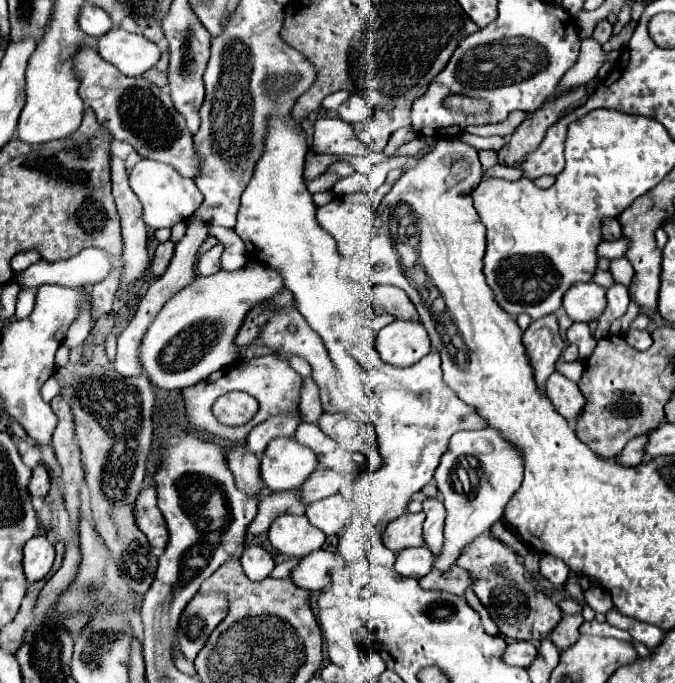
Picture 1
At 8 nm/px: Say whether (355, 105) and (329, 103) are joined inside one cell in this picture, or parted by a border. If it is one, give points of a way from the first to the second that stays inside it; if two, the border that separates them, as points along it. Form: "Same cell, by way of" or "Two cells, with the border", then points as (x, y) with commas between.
Two cells, with the border (337, 111), (337, 109), (351, 95)

